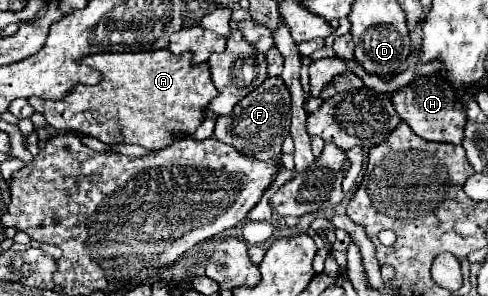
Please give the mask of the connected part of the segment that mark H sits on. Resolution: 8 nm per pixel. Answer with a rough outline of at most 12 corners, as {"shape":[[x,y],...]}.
{"shape":[[439,76],[391,94],[429,142],[461,144],[465,110]]}

